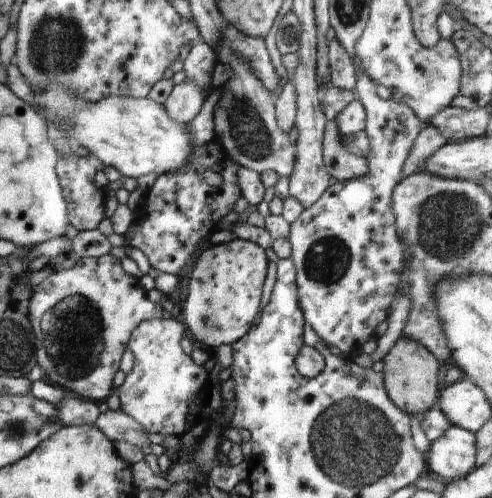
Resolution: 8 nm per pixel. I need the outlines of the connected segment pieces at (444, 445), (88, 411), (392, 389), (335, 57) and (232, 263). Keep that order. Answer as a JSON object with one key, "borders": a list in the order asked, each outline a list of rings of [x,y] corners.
{"borders":[[[[451,425],[425,455],[430,470],[444,481],[466,478],[476,467],[476,436]]],[[[67,393],[58,402],[56,410],[59,410],[60,422],[63,422],[63,426],[94,425],[100,414],[98,405],[94,401],[73,397],[71,393]]],[[[401,338],[384,359],[385,388],[392,403],[406,415],[424,417],[437,403],[442,388],[438,383],[438,372],[441,364],[424,346],[415,341]]],[[[338,40],[328,43],[328,61],[330,66],[329,80],[334,87],[355,91],[356,68],[346,50]]],[[[234,238],[232,241],[206,248],[192,272],[188,284],[188,298],[182,309],[186,328],[193,334],[197,343],[202,343],[214,350],[222,345],[231,345],[240,340],[252,328],[252,321],[258,316],[262,289],[268,270],[268,258],[265,250],[258,244]]]]}

